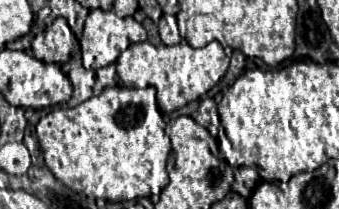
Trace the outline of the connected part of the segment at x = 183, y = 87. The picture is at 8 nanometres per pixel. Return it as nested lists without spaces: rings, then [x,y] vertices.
[[[150,42],[130,44],[120,58],[116,60],[116,70],[120,80],[128,88],[146,88],[154,86],[158,106],[164,114],[170,114],[188,102],[204,96],[218,80],[226,74],[230,58],[224,54],[224,48],[218,42],[210,42],[204,48],[192,48],[188,42],[176,46],[152,46]]]

